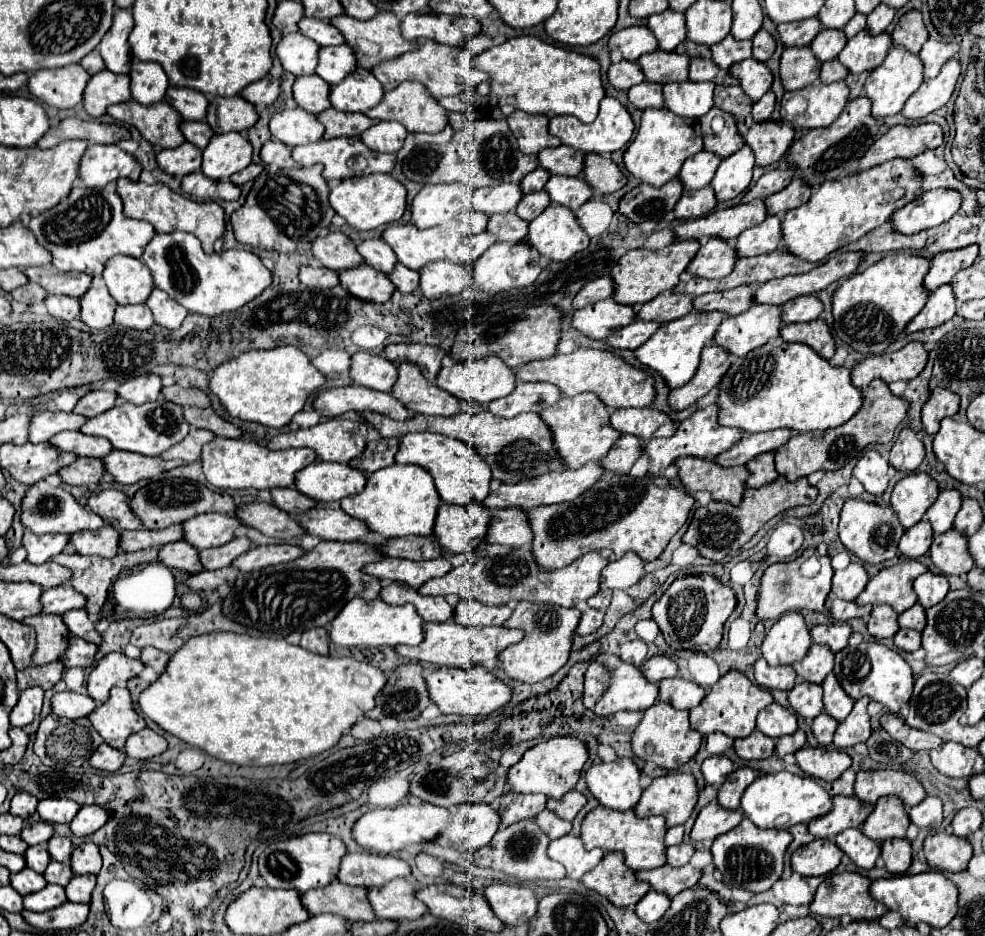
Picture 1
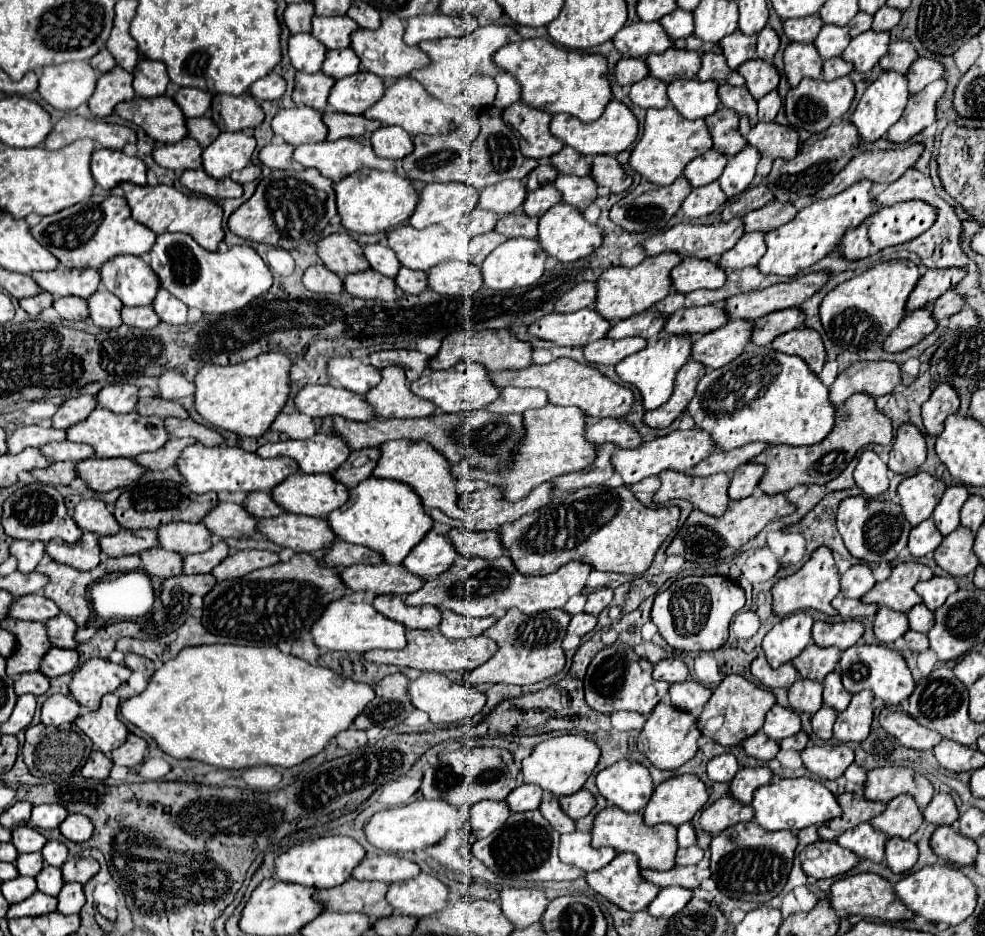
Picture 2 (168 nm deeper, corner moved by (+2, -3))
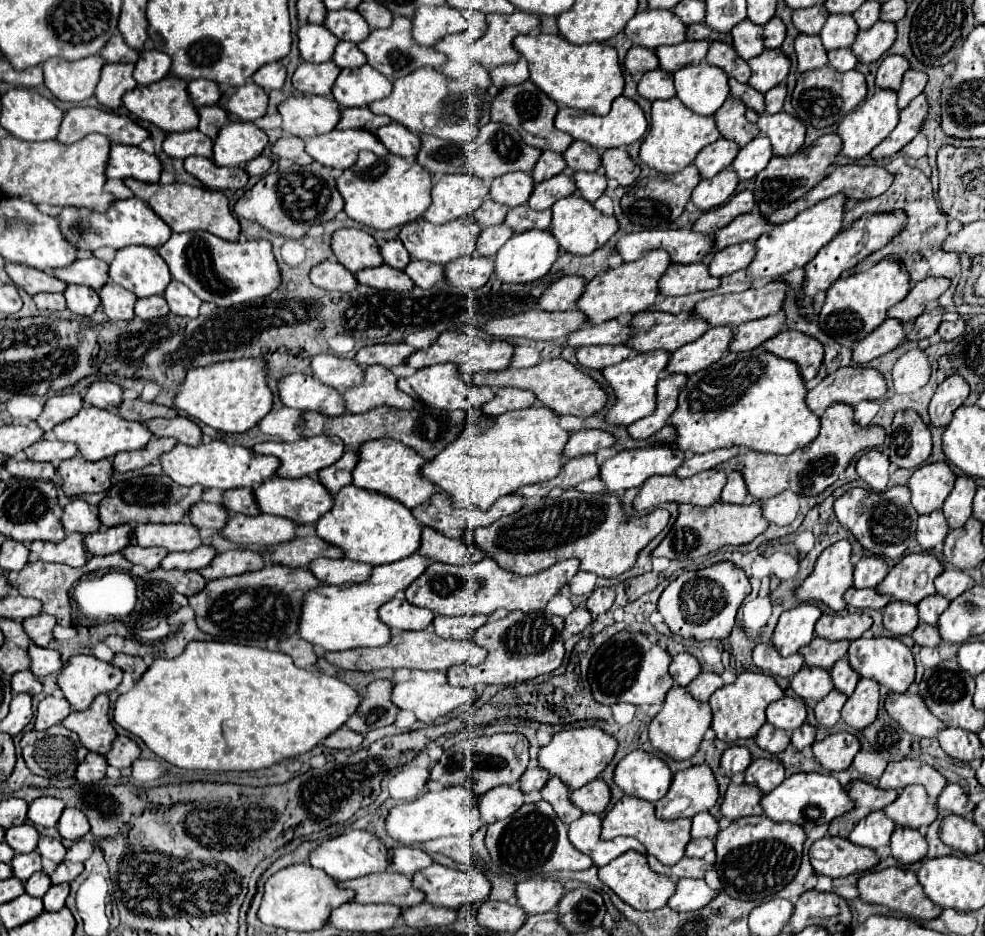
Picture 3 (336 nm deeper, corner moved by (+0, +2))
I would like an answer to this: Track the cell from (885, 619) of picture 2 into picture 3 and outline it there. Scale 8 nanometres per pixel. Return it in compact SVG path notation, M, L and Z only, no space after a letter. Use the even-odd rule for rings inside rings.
M891 601L883 609L883 625L895 635L909 635L915 631L919 625L919 615L917 615L917 605L903 603L903 601Z

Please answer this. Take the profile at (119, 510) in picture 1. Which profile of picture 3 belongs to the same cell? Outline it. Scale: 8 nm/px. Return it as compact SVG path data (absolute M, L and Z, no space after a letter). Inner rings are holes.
M73 499L63 509L61 521L63 521L65 533L73 533L75 531L75 533L87 535L87 533L99 531L99 527L101 527L101 521L99 521L99 515L95 513L95 507L87 505L81 499Z

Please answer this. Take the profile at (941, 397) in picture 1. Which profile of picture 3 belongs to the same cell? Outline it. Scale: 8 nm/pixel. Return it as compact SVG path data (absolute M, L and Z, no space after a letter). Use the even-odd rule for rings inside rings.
M959 375L947 377L937 387L937 391L929 403L931 423L935 427L947 427L953 419L953 411L963 405L967 395L969 395L969 385L963 377L959 377Z

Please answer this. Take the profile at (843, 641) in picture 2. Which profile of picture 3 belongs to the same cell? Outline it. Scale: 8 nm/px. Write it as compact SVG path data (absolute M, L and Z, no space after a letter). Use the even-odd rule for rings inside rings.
M847 613L847 615L821 615L815 623L815 635L831 641L839 639L859 639L869 627L873 619L867 613ZM821 631L821 633L819 633Z

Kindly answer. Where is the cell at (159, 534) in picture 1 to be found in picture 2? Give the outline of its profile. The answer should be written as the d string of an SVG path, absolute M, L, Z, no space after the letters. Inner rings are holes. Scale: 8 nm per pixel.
M121 530L121 534L115 536L101 536L99 544L109 558L139 554L157 546L157 530Z

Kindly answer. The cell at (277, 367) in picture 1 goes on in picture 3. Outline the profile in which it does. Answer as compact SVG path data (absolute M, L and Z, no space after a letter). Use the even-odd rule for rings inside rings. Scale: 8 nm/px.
M237 359L189 369L173 403L179 411L217 431L245 433L271 411L273 393L267 387L265 363L261 359Z

